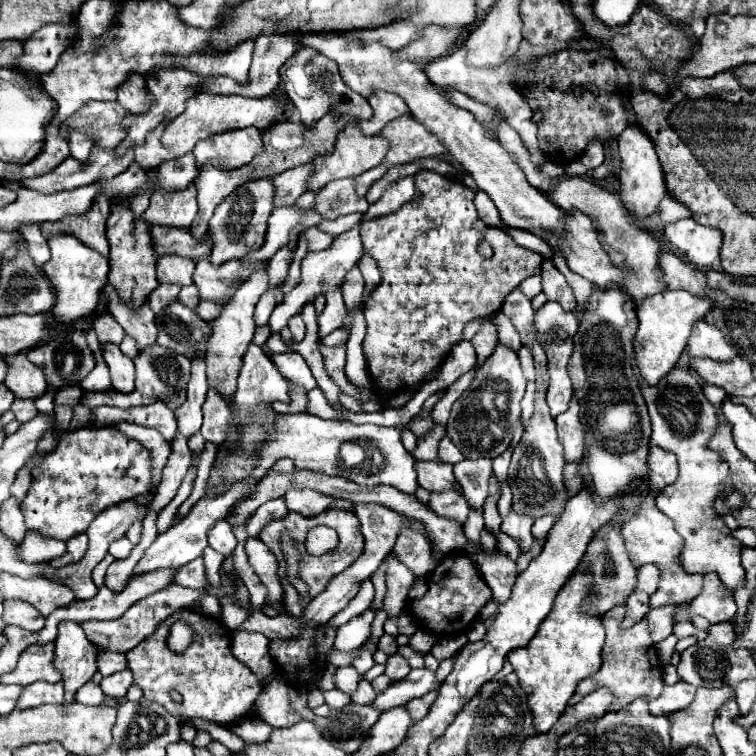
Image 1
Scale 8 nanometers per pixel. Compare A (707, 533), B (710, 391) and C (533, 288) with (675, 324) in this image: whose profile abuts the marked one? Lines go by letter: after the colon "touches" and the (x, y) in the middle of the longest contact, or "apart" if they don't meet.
A: touches (659, 381)
B: apart
C: apart

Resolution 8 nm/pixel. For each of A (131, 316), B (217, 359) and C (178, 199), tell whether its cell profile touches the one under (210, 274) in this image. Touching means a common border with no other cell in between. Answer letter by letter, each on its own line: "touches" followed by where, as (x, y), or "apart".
A: apart
B: touches (248, 276)
C: apart

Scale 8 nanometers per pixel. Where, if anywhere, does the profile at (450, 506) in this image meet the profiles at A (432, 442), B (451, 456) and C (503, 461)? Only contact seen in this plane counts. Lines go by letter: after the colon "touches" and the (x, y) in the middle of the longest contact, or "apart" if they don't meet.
A: apart
B: apart
C: apart

